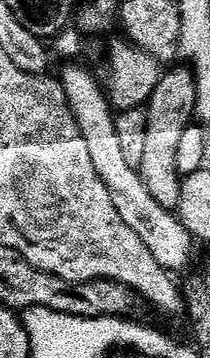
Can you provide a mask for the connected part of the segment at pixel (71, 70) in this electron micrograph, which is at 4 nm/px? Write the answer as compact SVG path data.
M70 62L59 75L58 81L66 93L67 104L70 105L71 115L82 132L82 140L86 140L86 149L90 152L90 160L98 172L102 184L106 184L106 192L110 192L110 200L114 200L114 208L118 208L118 216L134 228L134 236L150 248L154 260L169 272L184 270L192 258L194 239L188 235L179 217L173 211L163 210L146 192L142 184L142 176L137 167L126 164L122 147L118 141L118 128L115 124L114 110L105 95L99 81L95 80L77 63Z

